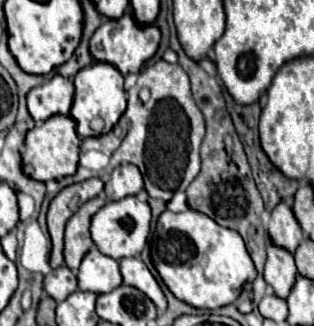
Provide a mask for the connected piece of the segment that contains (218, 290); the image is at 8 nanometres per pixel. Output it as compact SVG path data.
M165 210L159 216L151 236L151 260L175 298L201 310L233 304L243 284L257 276L241 236L197 210L185 210L179 214Z

